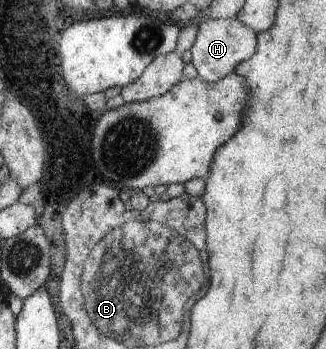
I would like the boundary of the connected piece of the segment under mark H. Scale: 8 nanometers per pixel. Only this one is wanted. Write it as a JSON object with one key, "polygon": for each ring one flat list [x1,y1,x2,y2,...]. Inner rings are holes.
{"polygon":[[236,19,198,20,199,29,195,43,192,45,192,64,197,76,207,83,215,83,226,75,235,72,235,68,246,59,252,58,257,51,257,33,249,26]]}

